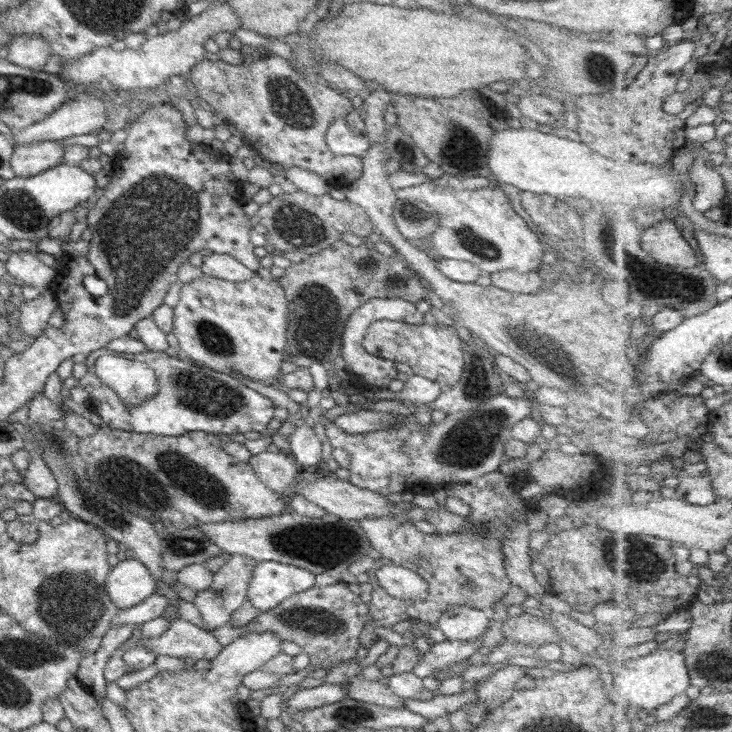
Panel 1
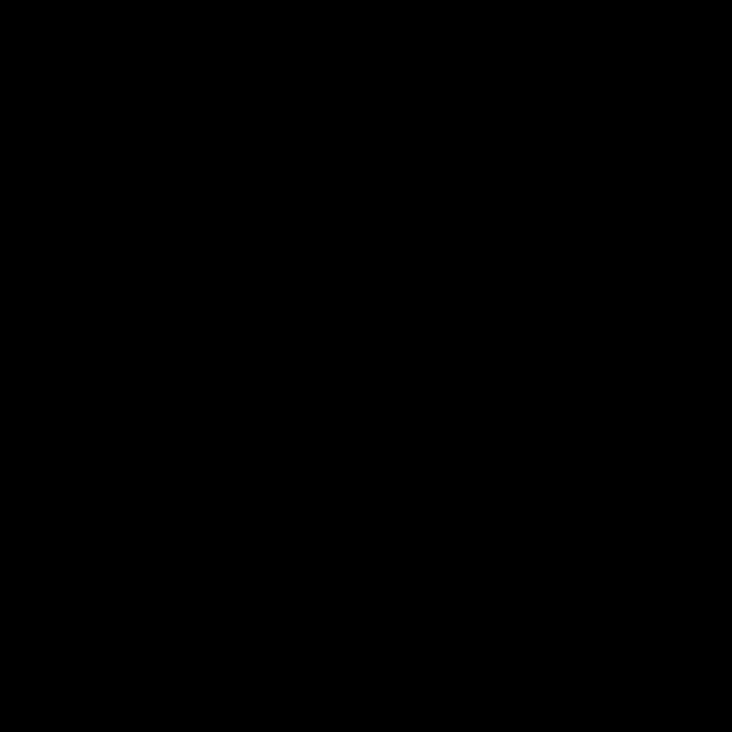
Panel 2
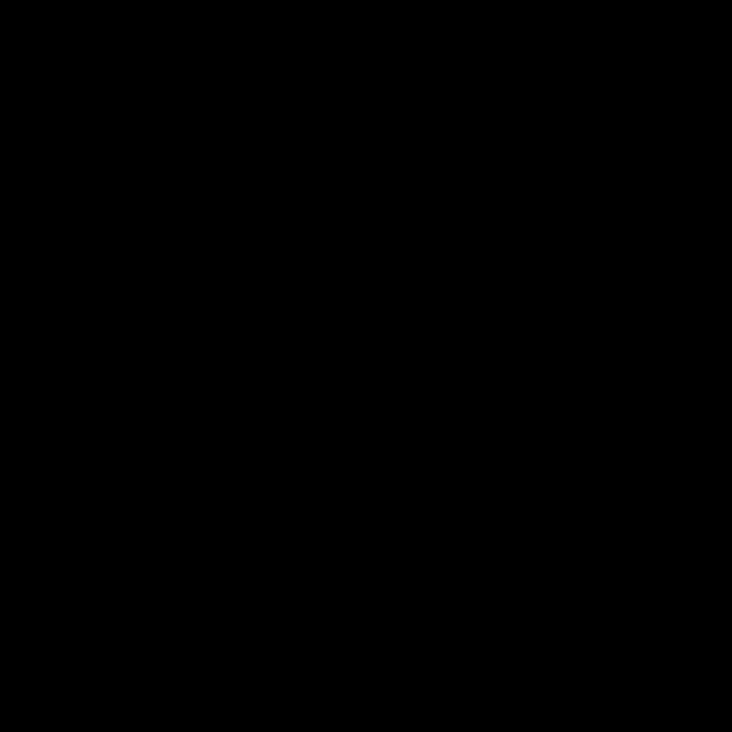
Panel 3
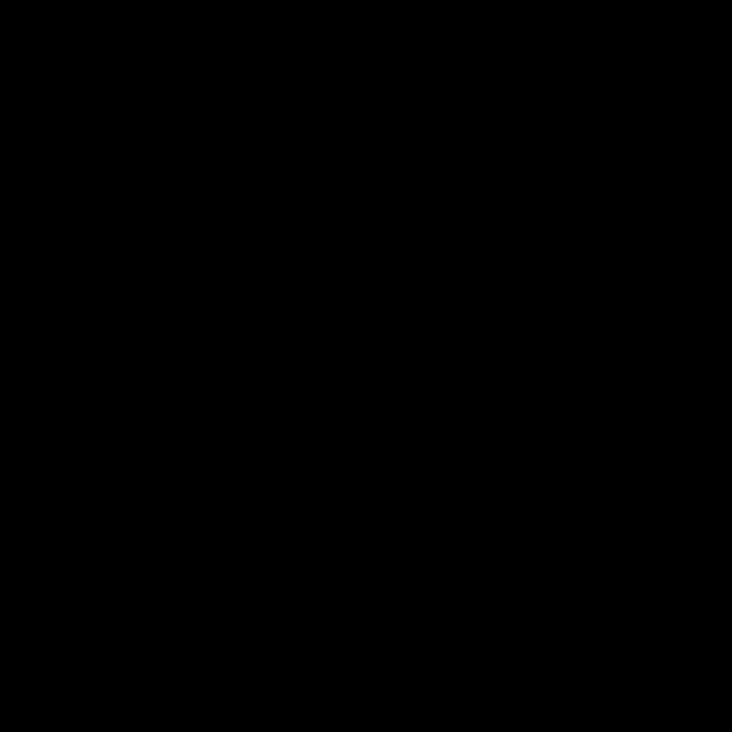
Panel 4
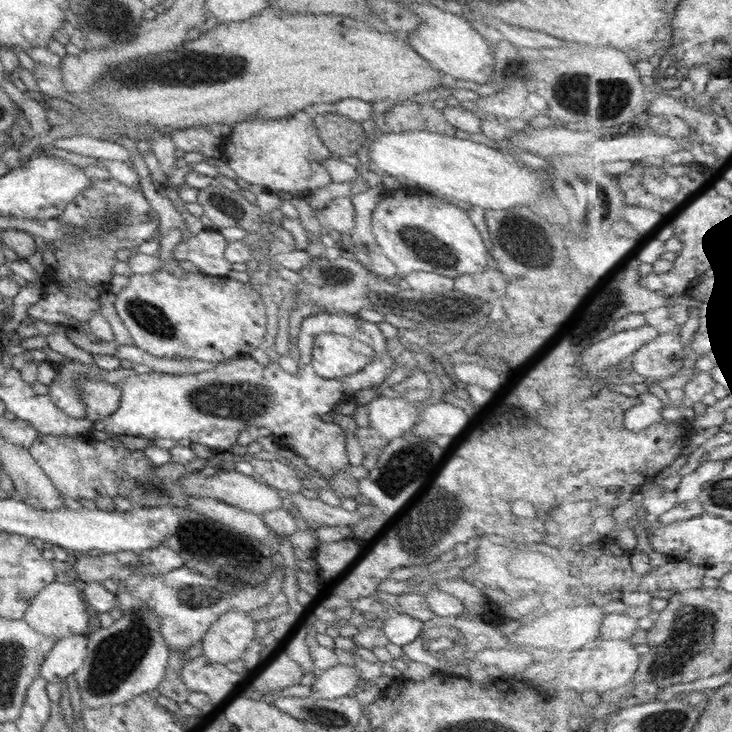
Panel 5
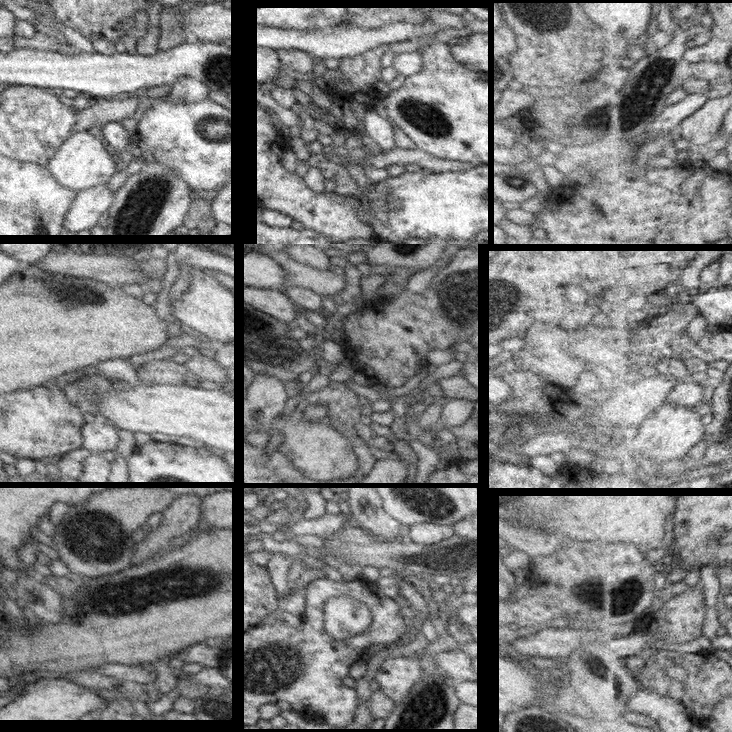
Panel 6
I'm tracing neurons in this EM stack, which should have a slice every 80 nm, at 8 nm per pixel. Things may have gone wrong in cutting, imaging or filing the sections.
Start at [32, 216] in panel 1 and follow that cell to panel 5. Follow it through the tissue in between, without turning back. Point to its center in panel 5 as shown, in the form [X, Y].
[37, 190]

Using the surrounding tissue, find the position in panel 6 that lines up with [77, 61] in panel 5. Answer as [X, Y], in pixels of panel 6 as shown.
[70, 584]

